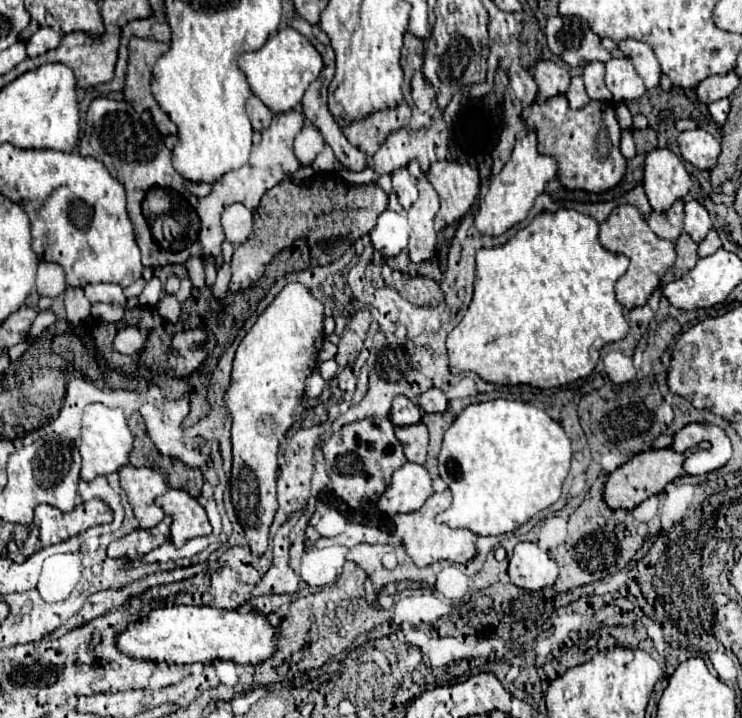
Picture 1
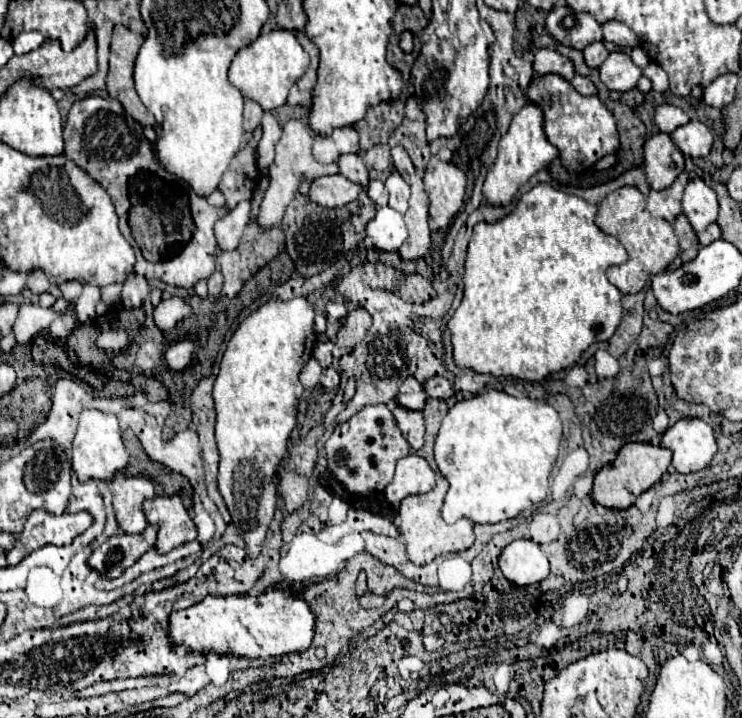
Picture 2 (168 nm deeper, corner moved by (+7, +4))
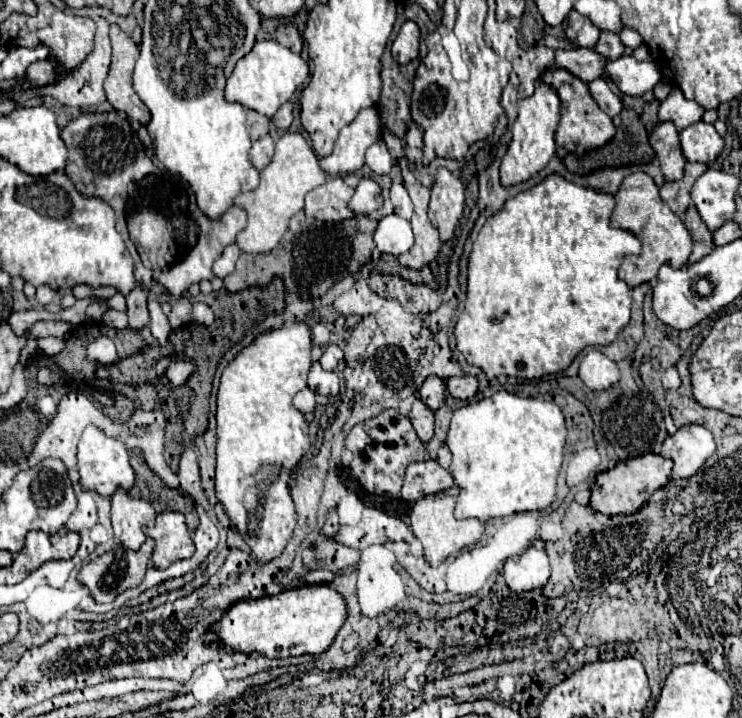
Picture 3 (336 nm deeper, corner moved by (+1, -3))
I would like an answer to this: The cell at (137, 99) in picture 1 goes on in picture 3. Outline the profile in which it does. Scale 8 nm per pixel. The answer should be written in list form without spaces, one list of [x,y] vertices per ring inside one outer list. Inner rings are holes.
[[[111,24],[109,38],[113,46],[113,58],[111,58],[109,76],[103,84],[107,102],[117,112],[127,114],[129,118],[135,118],[141,124],[147,124],[151,120],[149,108],[141,102],[141,98],[137,96],[131,84],[133,66],[139,56],[139,46],[117,24]]]

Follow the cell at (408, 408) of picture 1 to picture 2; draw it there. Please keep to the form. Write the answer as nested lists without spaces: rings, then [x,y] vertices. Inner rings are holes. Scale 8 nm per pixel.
[[[407,377],[397,393],[397,405],[403,409],[413,409],[413,411],[423,411],[425,407],[425,391],[421,387],[419,381],[415,381],[413,377]]]

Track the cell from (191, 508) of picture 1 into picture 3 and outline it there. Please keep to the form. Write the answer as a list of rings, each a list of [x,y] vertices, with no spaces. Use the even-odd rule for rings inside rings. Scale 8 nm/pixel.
[[[161,512],[147,534],[155,540],[151,556],[155,568],[167,568],[175,560],[191,558],[195,552],[191,532],[187,530],[185,516],[181,512]]]

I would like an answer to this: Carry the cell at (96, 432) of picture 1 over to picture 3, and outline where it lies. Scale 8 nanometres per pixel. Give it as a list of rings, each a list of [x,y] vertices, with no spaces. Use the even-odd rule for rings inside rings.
[[[89,426],[85,428],[81,440],[79,440],[79,450],[77,450],[77,466],[79,466],[79,476],[81,476],[81,488],[97,492],[105,498],[109,498],[117,490],[131,490],[135,482],[133,468],[129,464],[129,454],[127,448],[115,440],[105,436],[99,428]]]

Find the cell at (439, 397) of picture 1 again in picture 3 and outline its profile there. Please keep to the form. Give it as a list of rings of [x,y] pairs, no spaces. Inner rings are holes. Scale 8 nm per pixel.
[[[459,376],[459,378],[447,380],[447,392],[455,398],[461,398],[461,400],[473,398],[477,392],[477,386],[479,386],[477,376]]]

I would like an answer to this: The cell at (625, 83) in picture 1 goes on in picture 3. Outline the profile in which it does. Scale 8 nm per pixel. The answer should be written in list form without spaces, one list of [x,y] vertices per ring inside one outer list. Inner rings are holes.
[[[619,56],[607,64],[609,78],[617,84],[621,94],[641,96],[647,90],[653,90],[661,80],[661,72],[653,62],[639,62],[633,56]]]

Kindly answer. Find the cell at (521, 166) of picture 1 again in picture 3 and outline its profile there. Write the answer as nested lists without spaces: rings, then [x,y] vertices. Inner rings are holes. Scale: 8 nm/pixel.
[[[537,80],[533,94],[517,102],[517,112],[519,116],[513,124],[513,140],[501,162],[503,186],[519,184],[535,176],[541,168],[545,168],[545,164],[555,154],[555,130],[559,126],[559,116],[561,116],[561,102],[555,88],[551,88],[551,84],[543,84],[541,80]]]

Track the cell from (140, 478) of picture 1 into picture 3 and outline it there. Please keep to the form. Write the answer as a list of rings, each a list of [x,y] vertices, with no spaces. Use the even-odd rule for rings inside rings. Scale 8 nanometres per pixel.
[[[117,490],[111,496],[111,522],[121,546],[137,550],[145,542],[143,528],[155,524],[155,510],[147,500],[129,498],[127,492]]]

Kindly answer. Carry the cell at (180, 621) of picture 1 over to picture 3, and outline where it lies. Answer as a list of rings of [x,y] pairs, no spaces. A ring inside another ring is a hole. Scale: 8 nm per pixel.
[[[301,584],[295,588],[283,590],[275,596],[265,596],[259,600],[243,600],[235,604],[223,614],[221,622],[213,626],[213,632],[217,632],[221,642],[233,650],[239,650],[245,654],[259,652],[267,658],[287,658],[287,656],[325,652],[331,646],[339,628],[343,626],[345,618],[347,618],[347,604],[343,596],[335,592],[335,588],[331,588],[329,584]]]

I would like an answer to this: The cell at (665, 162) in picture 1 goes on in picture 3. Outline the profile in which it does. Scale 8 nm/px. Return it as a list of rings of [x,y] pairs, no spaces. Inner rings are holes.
[[[657,122],[657,126],[651,132],[651,148],[655,150],[661,170],[665,174],[665,180],[673,182],[683,176],[685,168],[685,156],[681,152],[679,144],[679,132],[673,122]]]

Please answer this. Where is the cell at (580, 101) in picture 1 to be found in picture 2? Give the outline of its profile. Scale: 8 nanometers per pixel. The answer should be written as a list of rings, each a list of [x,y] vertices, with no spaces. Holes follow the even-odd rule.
[[[575,75],[575,77],[571,79],[571,85],[573,85],[573,87],[575,87],[575,91],[577,91],[577,93],[581,93],[581,95],[597,95],[595,85],[593,85],[589,79],[581,77],[581,75]]]

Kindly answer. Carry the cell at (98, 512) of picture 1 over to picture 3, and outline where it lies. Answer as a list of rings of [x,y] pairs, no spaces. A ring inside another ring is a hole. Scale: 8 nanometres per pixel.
[[[29,532],[23,550],[15,556],[13,564],[9,566],[9,572],[15,578],[13,584],[21,582],[27,574],[37,570],[43,562],[73,558],[77,548],[79,548],[77,532],[63,532],[55,536],[47,536],[43,532]]]

